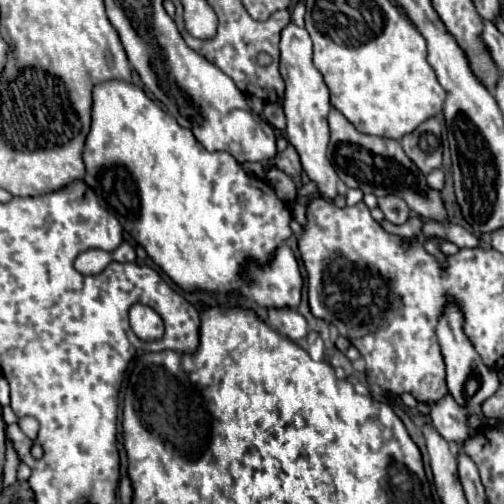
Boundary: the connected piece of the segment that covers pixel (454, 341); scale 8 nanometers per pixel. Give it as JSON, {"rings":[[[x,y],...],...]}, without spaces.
{"rings":[[[447,302],[439,316],[439,322],[437,322],[437,338],[439,338],[441,354],[445,356],[449,394],[461,404],[479,408],[489,396],[493,396],[497,392],[499,378],[497,378],[497,372],[487,368],[485,362],[481,360],[481,356],[475,352],[471,340],[463,332],[463,322],[465,322],[465,316],[463,316],[461,306],[455,302]]]}

